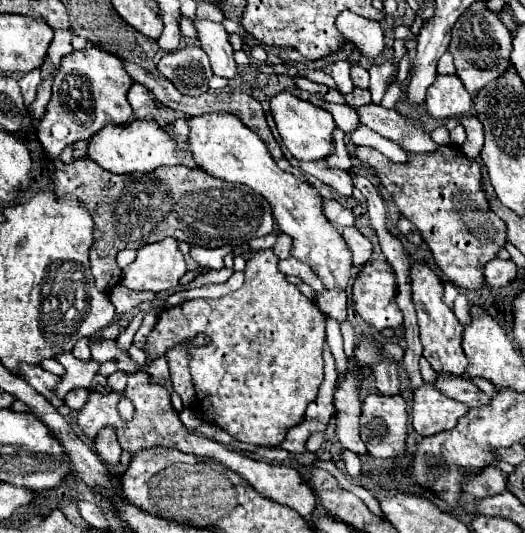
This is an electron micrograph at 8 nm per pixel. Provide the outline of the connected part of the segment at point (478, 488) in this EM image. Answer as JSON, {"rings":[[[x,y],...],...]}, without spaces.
{"rings":[[[492,467],[492,469],[484,469],[484,473],[478,477],[472,479],[472,483],[468,485],[466,493],[474,495],[476,499],[480,497],[486,497],[486,495],[496,495],[496,493],[502,493],[506,491],[506,479],[508,475],[504,475],[500,469]]]}

